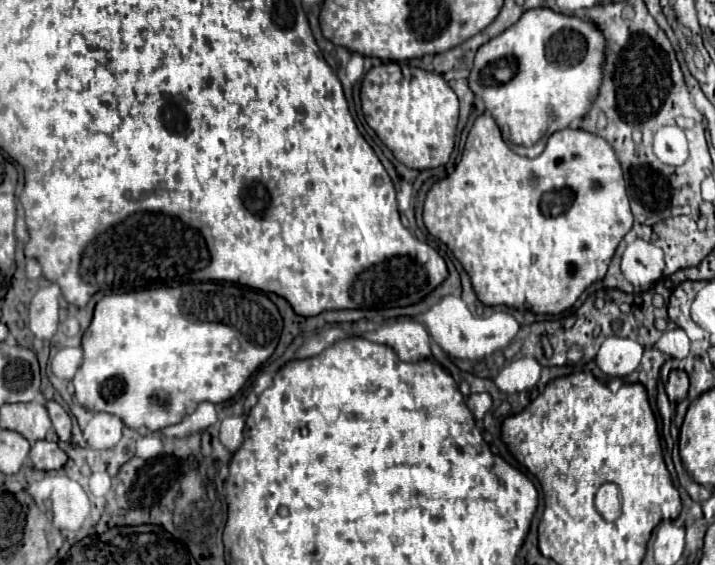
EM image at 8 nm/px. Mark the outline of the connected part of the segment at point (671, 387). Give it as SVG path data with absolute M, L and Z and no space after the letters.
M671 370L665 383L666 394L671 402L681 402L689 392L689 377L683 370Z

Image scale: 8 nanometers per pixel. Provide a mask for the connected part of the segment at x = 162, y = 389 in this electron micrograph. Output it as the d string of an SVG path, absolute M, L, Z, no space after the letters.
M201 282L201 284L183 284L183 286L175 286L175 288L153 288L153 290L141 290L141 292L103 296L97 302L93 320L81 340L83 364L79 366L79 370L73 378L75 398L87 410L109 412L109 414L123 418L125 426L129 426L133 430L147 428L151 432L159 432L171 424L181 422L187 414L193 414L197 404L203 400L217 404L217 402L225 402L225 400L233 398L243 388L243 384L249 380L249 376L273 354L273 350L279 342L279 336L281 336L281 328L283 328L283 320L281 320L277 306L263 292L241 286L241 284L233 284L233 282Z

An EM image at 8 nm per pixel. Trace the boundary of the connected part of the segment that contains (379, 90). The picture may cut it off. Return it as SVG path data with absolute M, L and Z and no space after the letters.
M387 62L371 68L361 84L361 110L367 124L377 132L381 142L393 152L393 156L413 170L437 168L447 164L453 146L455 146L455 128L459 116L459 100L455 92L447 86L441 74L404 65L399 68L397 62Z

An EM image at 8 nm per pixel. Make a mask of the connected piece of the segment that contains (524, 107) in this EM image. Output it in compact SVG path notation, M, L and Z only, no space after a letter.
M537 8L527 10L515 26L477 50L469 88L483 100L497 124L509 128L509 140L513 144L533 146L545 136L555 102L571 118L583 118L587 114L591 100L599 92L601 66L603 34L597 26L549 8Z

